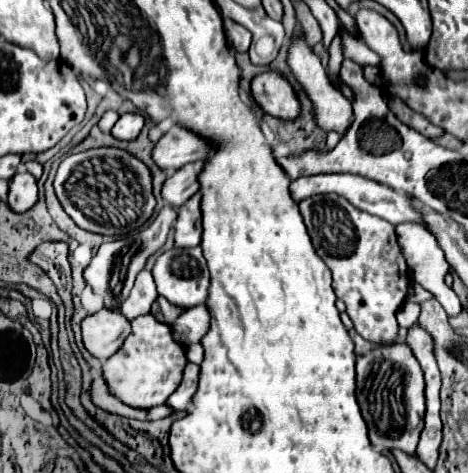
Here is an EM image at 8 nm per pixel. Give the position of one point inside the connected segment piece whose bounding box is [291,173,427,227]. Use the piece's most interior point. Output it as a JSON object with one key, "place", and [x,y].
{"place":[395,207]}

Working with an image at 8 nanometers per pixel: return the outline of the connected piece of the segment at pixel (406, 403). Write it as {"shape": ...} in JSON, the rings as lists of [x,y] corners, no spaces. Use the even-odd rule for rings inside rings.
{"shape":[[[407,343],[377,345],[357,357],[357,403],[369,427],[375,449],[403,449],[415,453],[425,417],[425,379]]]}

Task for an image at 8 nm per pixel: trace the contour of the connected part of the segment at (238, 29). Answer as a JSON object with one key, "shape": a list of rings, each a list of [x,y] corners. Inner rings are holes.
{"shape":[[[225,19],[225,33],[227,33],[227,39],[235,51],[247,51],[249,49],[251,33],[243,25],[237,25],[233,19]]]}

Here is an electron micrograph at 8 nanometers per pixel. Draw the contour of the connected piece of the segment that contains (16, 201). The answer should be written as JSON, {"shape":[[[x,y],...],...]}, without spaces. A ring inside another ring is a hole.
{"shape":[[[19,171],[9,181],[9,205],[15,213],[23,213],[31,209],[37,201],[37,181],[31,173]]]}

